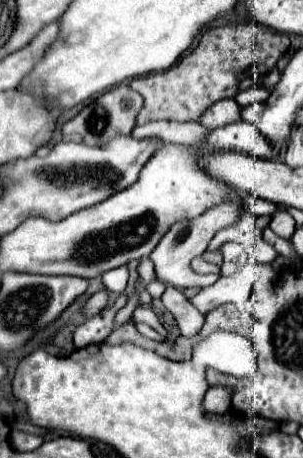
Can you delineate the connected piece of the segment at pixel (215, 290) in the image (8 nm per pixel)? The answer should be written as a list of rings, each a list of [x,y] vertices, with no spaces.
[[[248,268],[238,270],[232,276],[220,276],[220,280],[208,288],[202,288],[190,302],[202,312],[210,312],[222,304],[240,304],[250,296],[256,274]]]

